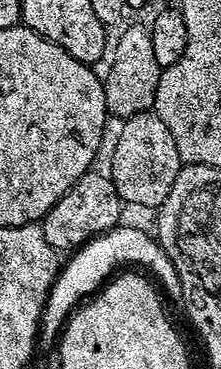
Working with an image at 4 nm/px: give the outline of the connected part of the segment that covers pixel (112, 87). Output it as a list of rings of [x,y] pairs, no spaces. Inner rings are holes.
[[[134,22],[118,38],[118,43],[113,43],[112,57],[109,59],[110,71],[104,74],[102,87],[106,97],[106,108],[111,115],[118,115],[124,119],[131,118],[145,110],[150,110],[154,105],[156,84],[160,80],[163,69],[158,66],[155,49],[152,48],[150,26],[146,22]]]

